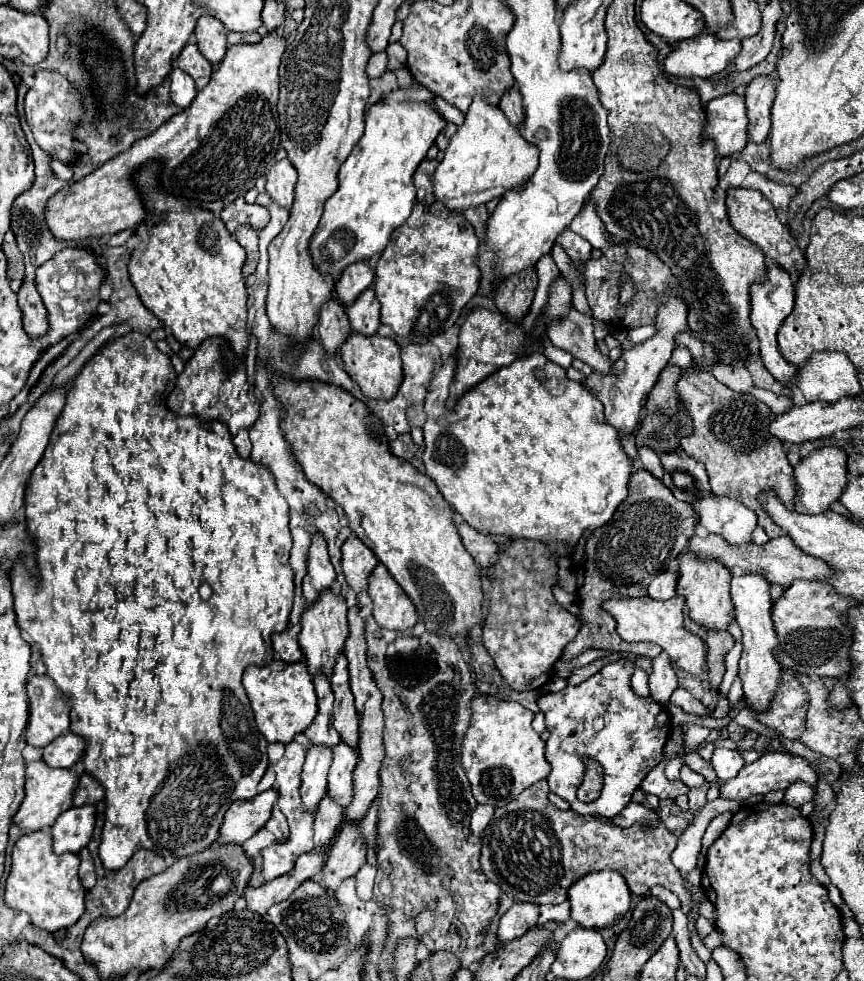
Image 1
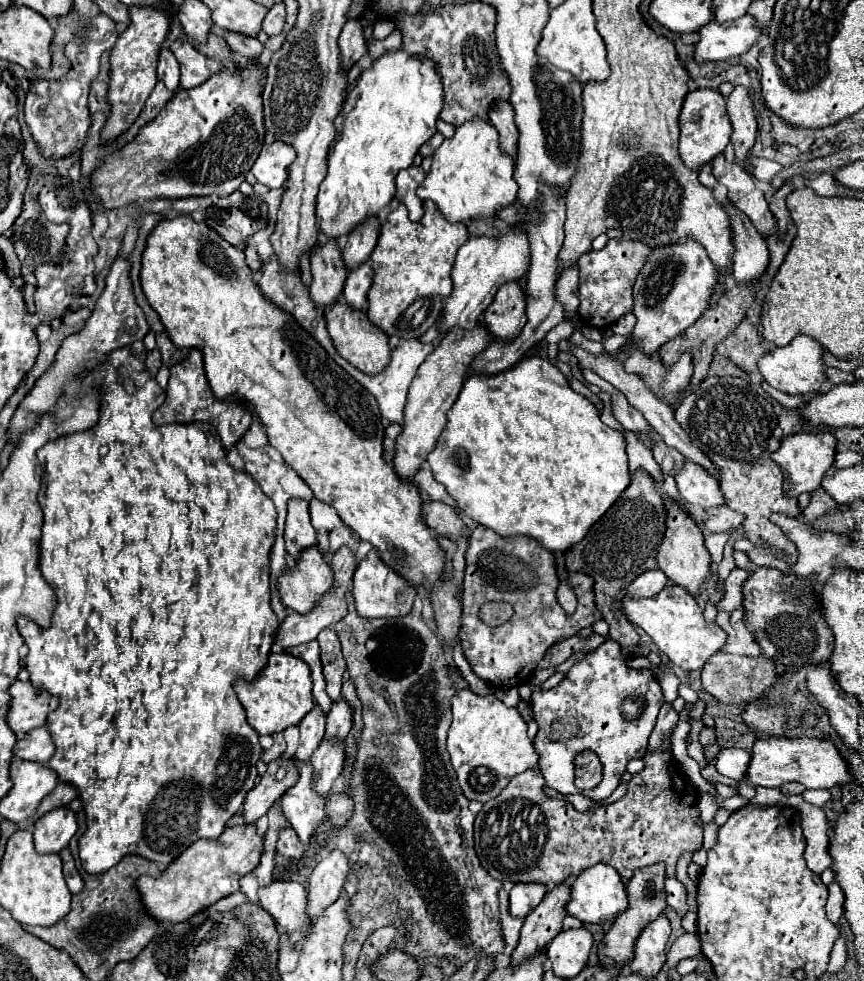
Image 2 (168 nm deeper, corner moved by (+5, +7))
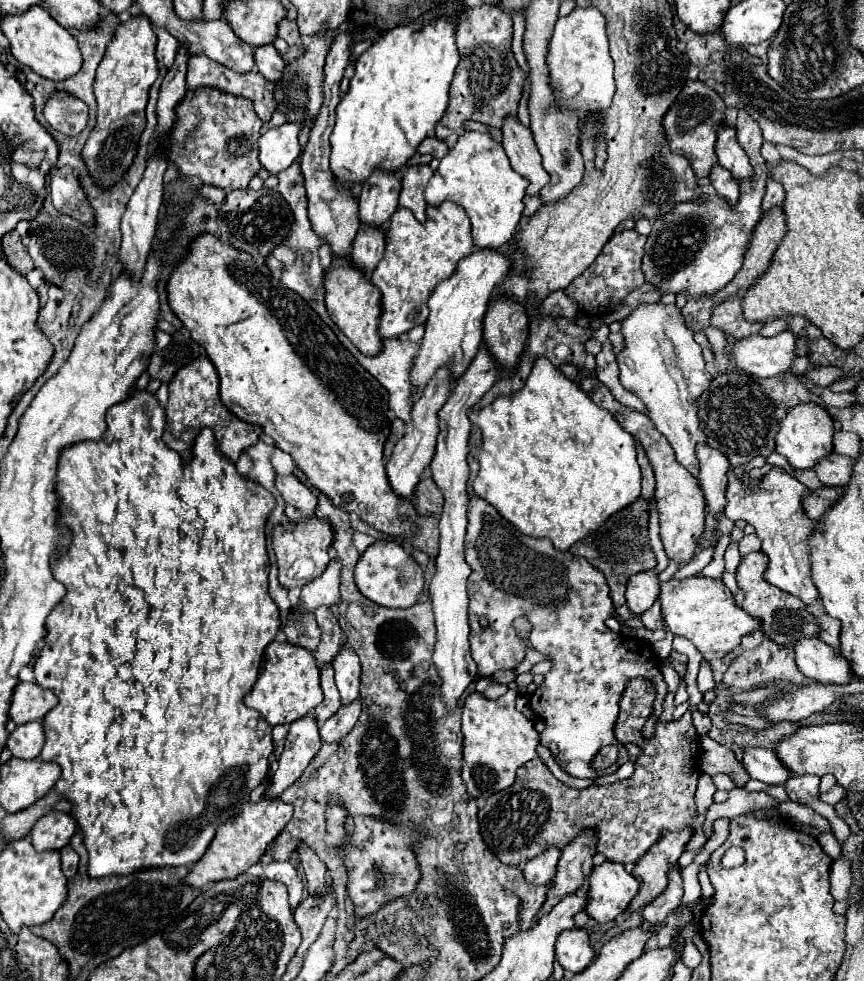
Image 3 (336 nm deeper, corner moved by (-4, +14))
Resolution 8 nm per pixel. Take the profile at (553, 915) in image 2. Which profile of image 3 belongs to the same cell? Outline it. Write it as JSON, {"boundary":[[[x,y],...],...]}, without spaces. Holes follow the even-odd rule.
{"boundary":[[[583,834],[575,838],[567,848],[561,850],[561,860],[557,864],[557,876],[553,878],[553,884],[547,892],[547,900],[537,912],[537,918],[543,918],[551,912],[551,908],[563,900],[569,894],[575,894],[583,888],[585,878],[589,876],[593,868],[593,856],[595,856],[595,836]]]}

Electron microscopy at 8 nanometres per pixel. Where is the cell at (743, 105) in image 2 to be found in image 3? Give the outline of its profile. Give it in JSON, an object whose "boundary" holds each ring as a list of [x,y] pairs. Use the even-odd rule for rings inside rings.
{"boundary":[[[739,110],[737,116],[737,140],[743,146],[743,150],[747,152],[751,166],[755,168],[755,180],[743,180],[741,182],[741,196],[739,196],[739,208],[735,212],[731,212],[727,208],[727,202],[721,200],[719,196],[705,196],[703,204],[679,204],[675,206],[667,216],[655,220],[655,226],[651,230],[651,234],[647,236],[647,244],[645,244],[645,256],[643,256],[643,274],[645,280],[649,284],[653,284],[661,294],[681,294],[687,292],[687,298],[709,298],[713,294],[717,294],[721,288],[725,288],[735,274],[739,272],[741,264],[743,264],[743,256],[745,250],[749,248],[749,240],[751,240],[751,232],[755,228],[755,224],[761,218],[761,200],[765,196],[765,182],[769,176],[767,164],[761,156],[761,144],[763,144],[763,134],[759,130],[759,124],[755,120],[751,120],[749,112]]]}

